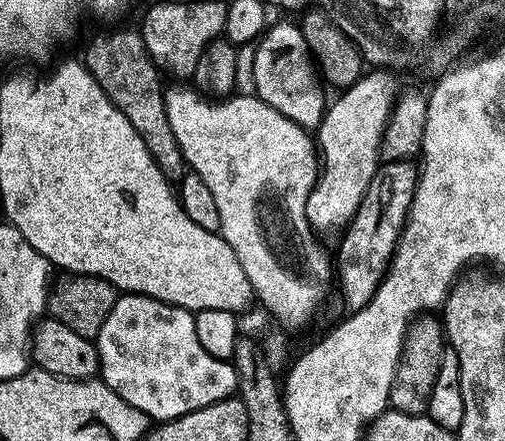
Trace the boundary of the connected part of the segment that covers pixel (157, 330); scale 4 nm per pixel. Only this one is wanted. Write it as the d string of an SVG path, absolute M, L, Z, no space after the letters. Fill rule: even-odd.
M122 295L115 310L111 310L111 318L103 322L103 330L99 330L95 341L101 359L100 379L115 390L123 402L135 406L135 410L147 414L153 422L178 420L207 406L234 399L239 392L237 369L230 361L211 358L211 354L203 350L195 331L196 321L196 315L185 308L176 308L146 296Z

